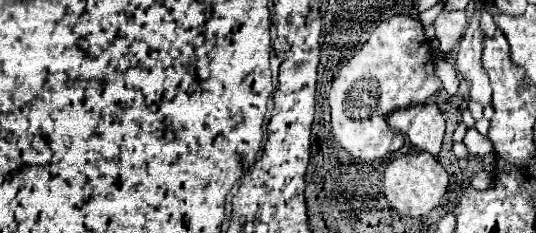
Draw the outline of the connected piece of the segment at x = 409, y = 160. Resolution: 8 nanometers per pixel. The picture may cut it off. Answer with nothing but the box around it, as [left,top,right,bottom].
[384,153,448,217]

